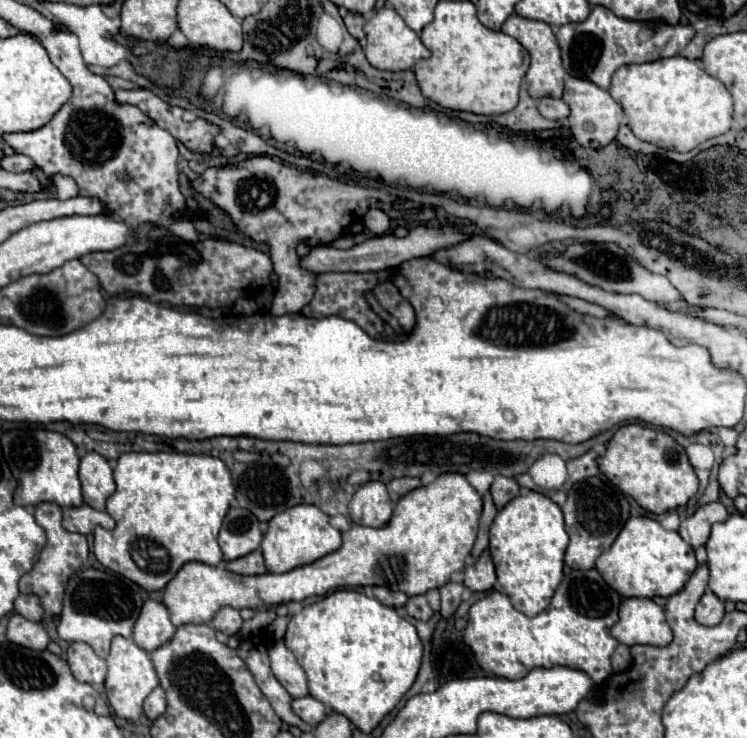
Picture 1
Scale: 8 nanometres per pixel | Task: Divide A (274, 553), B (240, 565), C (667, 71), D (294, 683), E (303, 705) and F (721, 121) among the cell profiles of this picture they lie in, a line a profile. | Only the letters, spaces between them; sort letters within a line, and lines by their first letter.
A
B
C F
D
E

